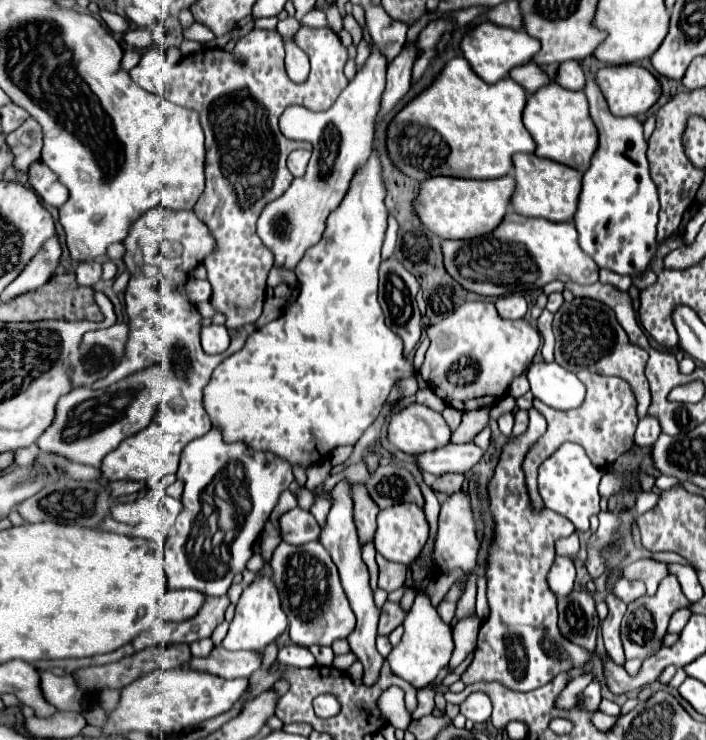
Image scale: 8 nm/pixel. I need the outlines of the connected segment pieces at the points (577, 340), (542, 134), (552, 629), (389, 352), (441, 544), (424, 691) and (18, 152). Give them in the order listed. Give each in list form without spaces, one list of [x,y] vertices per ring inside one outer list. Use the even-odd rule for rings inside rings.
[[[574,298],[572,302],[564,302],[562,308],[554,314],[554,336],[556,336],[556,362],[570,372],[578,372],[586,368],[604,376],[618,376],[630,382],[636,400],[638,400],[638,416],[644,418],[650,406],[650,384],[644,376],[646,366],[646,350],[630,344],[626,332],[620,328],[614,312],[596,300],[590,298]]]
[[[556,82],[540,88],[528,98],[528,104],[524,108],[524,126],[536,140],[536,156],[556,160],[560,164],[576,168],[578,172],[586,172],[594,156],[594,148],[598,148],[598,130],[590,120],[588,100],[584,92],[560,88]]]
[[[530,408],[528,430],[504,444],[500,462],[488,484],[488,508],[494,518],[494,540],[488,546],[486,558],[490,614],[482,622],[474,660],[460,676],[464,684],[498,680],[512,690],[528,692],[550,682],[560,672],[582,666],[590,658],[590,652],[560,634],[556,626],[556,596],[546,584],[546,574],[556,556],[556,540],[568,538],[576,528],[568,518],[552,510],[534,508],[526,488],[526,474],[522,472],[526,452],[530,452],[532,444],[544,432],[546,418]]]
[[[376,152],[370,154],[368,162],[362,164],[342,200],[342,204],[328,216],[326,220],[326,230],[322,234],[322,240],[312,246],[306,256],[302,258],[302,262],[296,266],[296,278],[300,282],[300,296],[298,300],[280,316],[276,318],[274,322],[266,324],[264,328],[260,330],[254,330],[244,348],[236,354],[232,354],[230,358],[226,358],[212,374],[212,380],[210,384],[204,388],[204,408],[212,420],[214,426],[222,428],[222,436],[226,442],[234,442],[234,440],[242,440],[246,442],[248,446],[256,448],[256,450],[270,450],[278,456],[282,456],[284,460],[290,460],[290,462],[296,462],[296,464],[314,464],[316,460],[324,458],[330,454],[330,450],[334,450],[336,446],[342,446],[342,444],[350,444],[354,446],[360,436],[364,434],[364,430],[378,418],[392,386],[396,384],[396,380],[400,378],[408,378],[408,376],[414,376],[414,364],[412,362],[406,362],[404,356],[402,356],[402,340],[386,326],[384,322],[384,314],[382,314],[382,308],[378,304],[378,266],[380,266],[380,248],[382,248],[382,242],[384,242],[384,232],[386,232],[386,220],[388,220],[388,212],[386,212],[386,204],[384,204],[384,198],[386,198],[386,186],[384,186],[384,178],[382,178],[382,164],[380,164],[380,158]]]
[[[462,492],[452,494],[440,510],[440,518],[438,518],[438,536],[434,542],[434,554],[432,560],[436,564],[438,572],[446,572],[452,568],[462,568],[466,572],[470,572],[476,564],[476,552],[478,552],[478,536],[476,536],[476,526],[474,526],[474,518],[472,518],[472,510],[470,510],[470,498]]]
[[[420,688],[418,690],[418,708],[412,712],[412,718],[418,720],[422,716],[432,714],[434,710],[434,692],[430,688]]]
[[[30,116],[14,134],[8,134],[8,146],[14,152],[14,170],[26,172],[42,150],[42,126]]]

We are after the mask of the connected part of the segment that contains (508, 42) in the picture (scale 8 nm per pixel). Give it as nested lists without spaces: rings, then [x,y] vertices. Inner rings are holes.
[[[482,22],[476,26],[472,32],[468,32],[462,40],[462,52],[464,58],[470,62],[472,70],[488,84],[496,84],[498,80],[508,78],[512,68],[530,64],[534,54],[540,52],[540,42],[534,40],[530,34],[524,30],[512,30],[512,28],[502,28],[492,22]]]

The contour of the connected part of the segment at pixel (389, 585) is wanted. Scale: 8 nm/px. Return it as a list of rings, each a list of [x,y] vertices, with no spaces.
[[[382,554],[376,556],[376,562],[378,562],[378,566],[380,566],[378,586],[380,586],[382,590],[386,590],[386,592],[394,592],[394,590],[402,588],[408,568],[406,568],[404,564],[396,564],[396,562],[386,560]]]

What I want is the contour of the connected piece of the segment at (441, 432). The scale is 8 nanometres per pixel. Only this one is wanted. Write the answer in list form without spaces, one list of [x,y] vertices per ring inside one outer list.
[[[418,402],[390,416],[388,440],[406,454],[418,456],[418,452],[434,452],[434,448],[450,444],[450,436],[452,430],[444,416]]]

